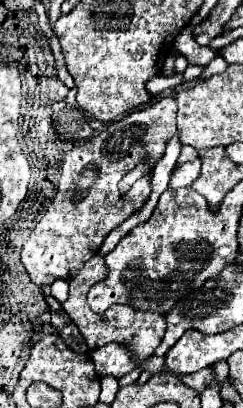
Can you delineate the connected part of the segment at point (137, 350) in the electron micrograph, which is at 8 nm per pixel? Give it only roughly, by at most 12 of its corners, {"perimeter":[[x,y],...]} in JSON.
{"perimeter":[[96,254],[69,282],[64,310],[90,350],[116,342],[140,364],[166,332],[158,312],[114,306],[94,314],[92,284],[106,278]]}

